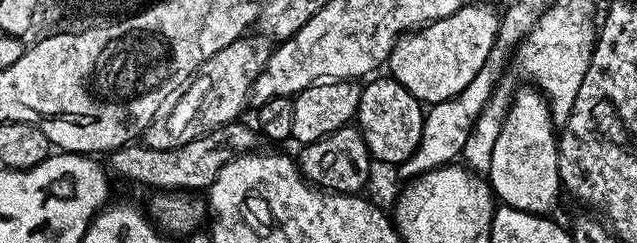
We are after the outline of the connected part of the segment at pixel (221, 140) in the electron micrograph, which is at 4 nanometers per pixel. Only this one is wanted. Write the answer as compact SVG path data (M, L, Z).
M242 122L225 123L188 141L188 145L176 145L172 149L152 149L135 141L109 152L109 170L122 179L131 179L132 182L143 183L146 187L158 187L154 189L164 193L187 193L186 191L198 191L201 187L202 190L209 188L220 169L224 169L230 159L235 155L247 154L259 146L255 128Z

